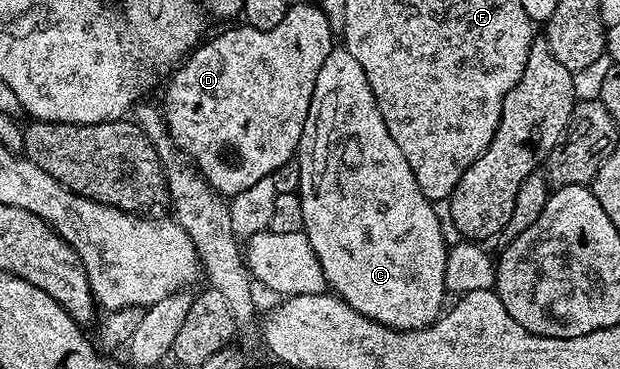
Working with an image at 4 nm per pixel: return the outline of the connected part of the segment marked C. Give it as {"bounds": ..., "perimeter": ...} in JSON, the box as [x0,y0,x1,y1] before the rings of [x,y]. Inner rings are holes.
{"bounds":[297,46,448,332],"perimeter":[[[342,46],[332,47],[330,54],[325,58],[314,83],[313,98],[310,99],[309,114],[305,118],[305,130],[301,134],[297,164],[299,160],[299,188],[297,195],[301,202],[301,214],[303,215],[302,232],[309,238],[309,246],[313,246],[313,254],[321,262],[321,270],[325,270],[328,289],[340,300],[344,300],[357,314],[365,314],[378,324],[384,324],[390,328],[397,328],[401,332],[411,332],[415,328],[427,328],[434,324],[444,311],[443,296],[448,295],[447,282],[447,242],[445,229],[435,213],[435,205],[425,194],[421,194],[421,186],[417,186],[417,178],[413,178],[413,170],[409,170],[409,162],[405,162],[405,154],[401,154],[401,146],[393,142],[393,134],[389,134],[389,126],[385,126],[385,118],[381,118],[381,110],[373,97],[372,87],[369,86],[365,70],[357,62],[353,54],[349,54],[347,48]]]}

